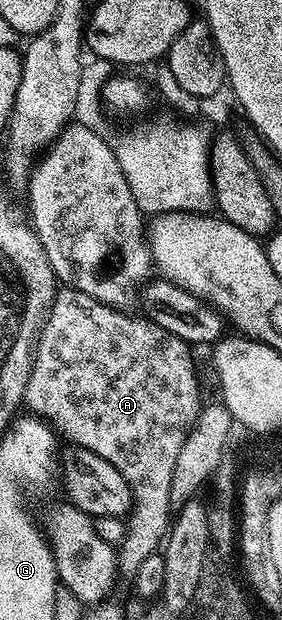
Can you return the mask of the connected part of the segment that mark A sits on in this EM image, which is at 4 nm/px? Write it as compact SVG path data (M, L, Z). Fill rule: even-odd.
M59 290L54 296L54 304L50 306L46 321L43 323L42 330L36 340L34 364L30 366L30 376L28 377L26 398L24 400L25 410L29 414L46 420L54 428L55 432L61 433L63 436L66 434L68 438L75 439L73 442L77 446L86 447L92 453L96 453L100 457L107 459L112 465L116 465L116 469L120 469L124 481L128 481L130 492L134 494L134 506L128 516L126 536L116 551L119 572L123 576L127 575L127 577L137 575L140 561L144 561L144 557L155 554L163 546L164 536L169 532L172 522L172 504L170 502L172 469L176 469L176 457L180 454L180 447L184 445L186 432L194 426L194 422L198 420L198 413L204 406L202 391L198 388L198 375L194 372L194 359L190 356L191 344L186 343L178 336L174 336L146 317L137 319L136 316L130 314L134 313L127 313L117 307L110 307L107 303L96 301L96 297L88 297L88 293L83 291Z

